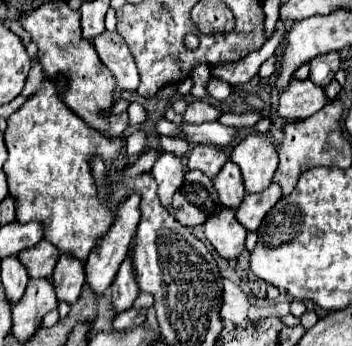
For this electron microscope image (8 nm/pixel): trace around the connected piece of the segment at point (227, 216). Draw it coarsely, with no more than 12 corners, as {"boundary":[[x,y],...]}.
{"boundary":[[233,209],[209,217],[207,241],[223,259],[239,257],[247,229]]}

